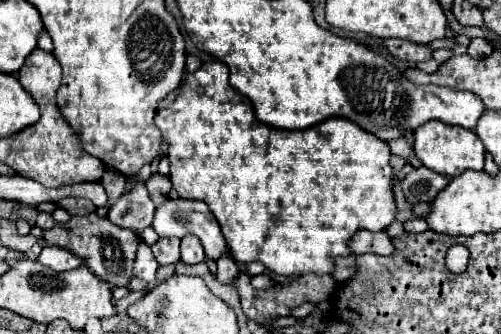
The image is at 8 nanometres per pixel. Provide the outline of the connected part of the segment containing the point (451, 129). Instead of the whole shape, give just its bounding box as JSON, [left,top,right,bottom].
[414,120,484,176]

